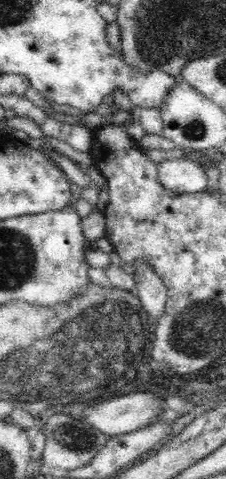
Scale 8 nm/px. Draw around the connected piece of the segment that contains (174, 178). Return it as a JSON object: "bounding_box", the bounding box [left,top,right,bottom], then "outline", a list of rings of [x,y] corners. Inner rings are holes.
{"bounding_box":[157,156,207,194],"outline":[[[198,156],[163,159],[157,163],[158,179],[163,188],[177,194],[203,192],[207,188],[204,162]]]}

